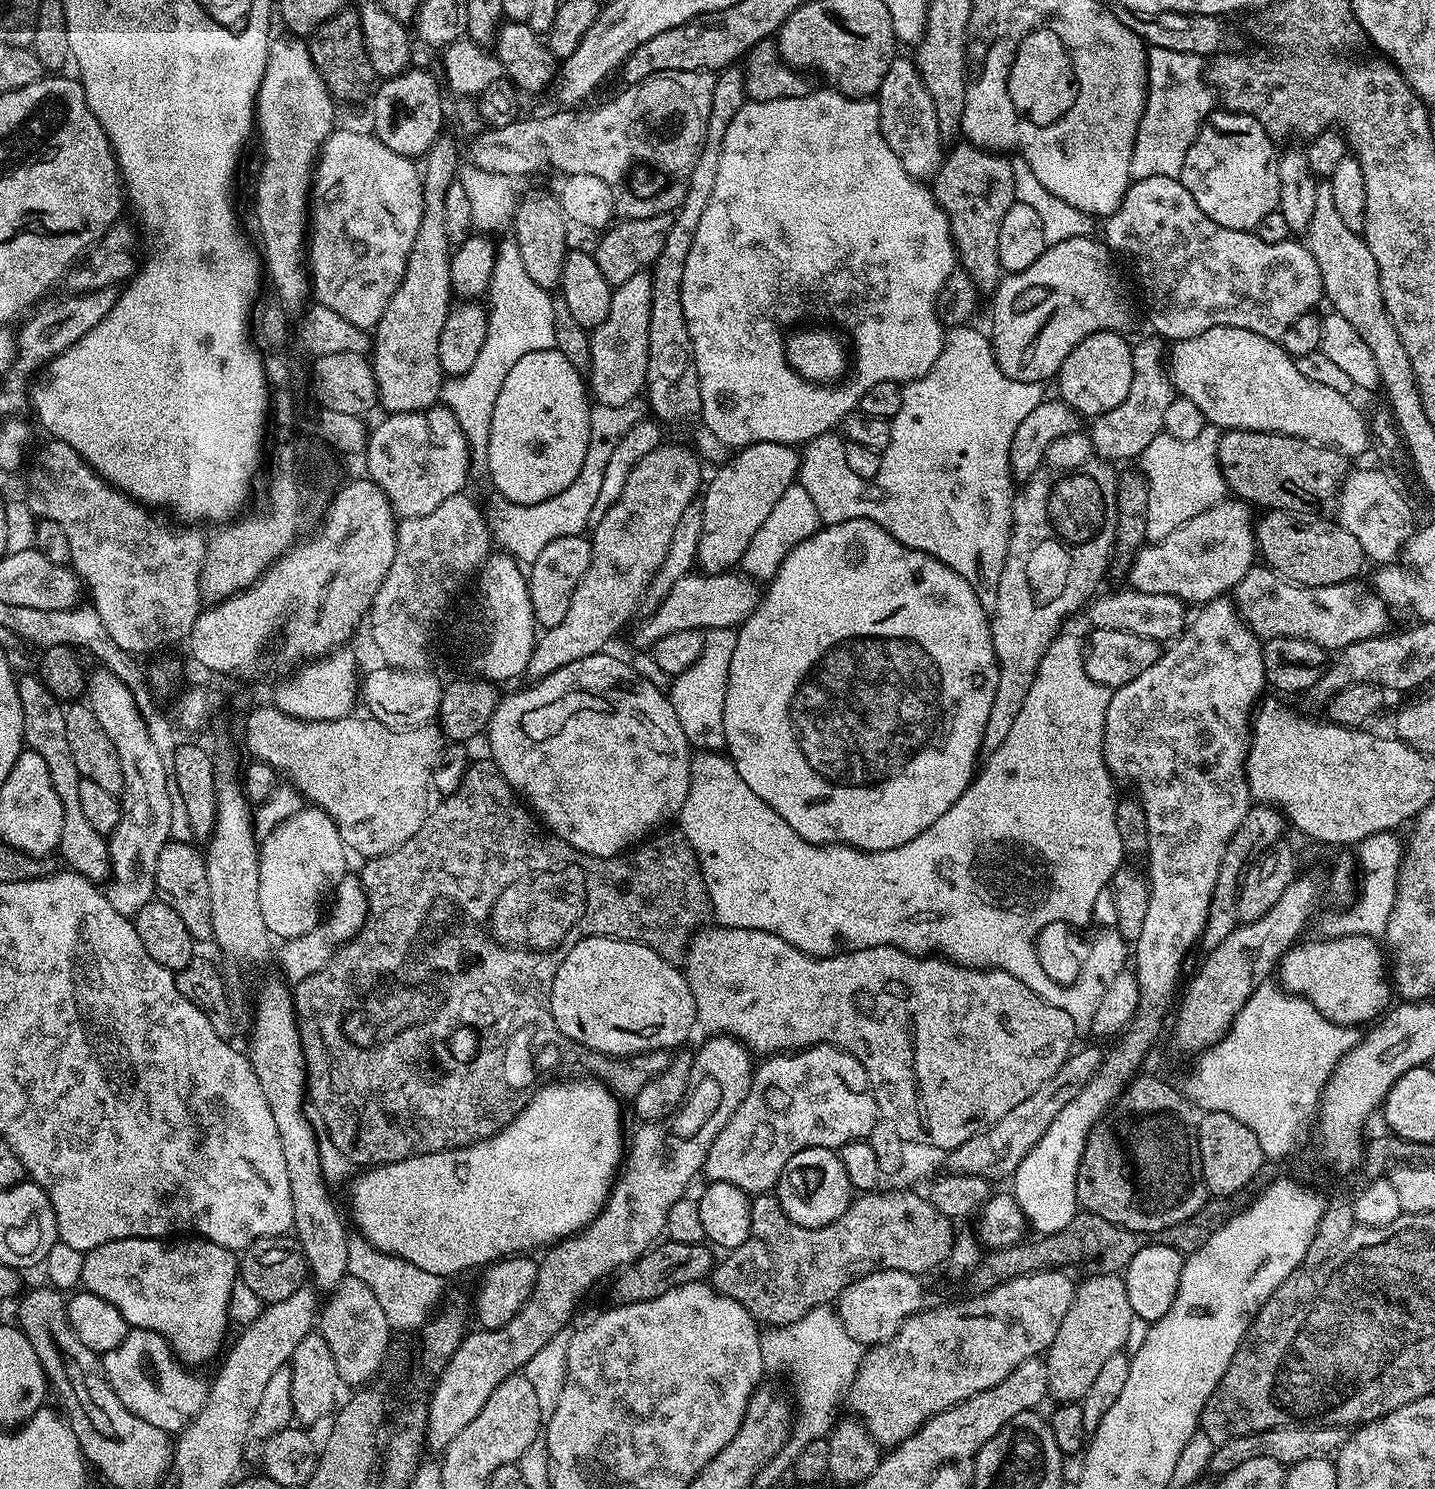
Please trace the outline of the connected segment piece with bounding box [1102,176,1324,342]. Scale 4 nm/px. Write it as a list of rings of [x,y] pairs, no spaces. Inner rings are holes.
[[[1159,176],[1158,178],[1142,178],[1141,180],[1132,180],[1128,185],[1126,194],[1122,198],[1122,202],[1118,206],[1118,210],[1112,213],[1103,221],[1104,235],[1102,240],[1104,244],[1111,249],[1113,253],[1121,252],[1124,256],[1136,260],[1136,264],[1140,267],[1140,276],[1144,279],[1144,304],[1148,307],[1148,320],[1152,323],[1151,331],[1157,337],[1163,338],[1168,342],[1185,340],[1186,338],[1194,338],[1198,334],[1202,334],[1206,330],[1210,330],[1214,326],[1234,326],[1242,330],[1250,330],[1254,334],[1262,334],[1266,338],[1279,341],[1280,336],[1290,326],[1295,319],[1301,318],[1302,315],[1311,313],[1316,307],[1315,304],[1322,300],[1324,296],[1324,287],[1322,286],[1322,274],[1318,270],[1318,262],[1314,262],[1314,254],[1310,254],[1307,243],[1298,241],[1296,238],[1289,238],[1282,242],[1262,242],[1262,238],[1256,236],[1255,231],[1243,232],[1242,230],[1230,230],[1226,226],[1218,226],[1218,222],[1214,222],[1210,218],[1206,218],[1206,214],[1202,214],[1202,210],[1198,210],[1198,206],[1194,202],[1194,198],[1190,194],[1190,190],[1186,190],[1186,186],[1182,186],[1179,178],[1174,176]]]

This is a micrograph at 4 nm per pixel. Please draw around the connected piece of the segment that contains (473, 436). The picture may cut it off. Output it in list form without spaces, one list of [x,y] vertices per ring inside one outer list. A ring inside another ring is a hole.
[[[515,239],[499,241],[496,244],[496,261],[492,271],[492,285],[486,293],[486,307],[488,309],[488,329],[486,330],[486,342],[482,342],[482,351],[474,361],[474,366],[466,370],[466,374],[445,379],[440,387],[439,403],[449,408],[458,420],[458,426],[462,428],[462,434],[466,436],[468,450],[471,456],[470,464],[473,469],[487,469],[488,443],[490,442],[490,422],[494,418],[494,402],[498,402],[498,390],[502,390],[502,382],[506,382],[506,374],[520,359],[526,358],[526,354],[534,354],[538,350],[550,350],[556,347],[554,326],[556,325],[553,297],[545,288],[538,286],[530,273],[526,271],[526,265],[522,263],[522,254],[518,254],[518,246]]]

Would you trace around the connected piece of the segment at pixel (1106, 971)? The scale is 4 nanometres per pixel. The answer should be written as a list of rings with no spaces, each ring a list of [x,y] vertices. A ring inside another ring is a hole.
[[[1086,914],[1084,921],[1063,920],[1063,917],[1058,920],[1050,920],[1046,924],[1040,925],[1040,928],[1036,929],[1036,932],[1032,933],[1032,955],[1036,957],[1036,965],[1039,966],[1046,977],[1047,987],[1056,992],[1060,992],[1069,1000],[1061,1005],[1070,1016],[1071,1020],[1075,1022],[1075,1028],[1077,1035],[1084,1036],[1091,1031],[1093,1024],[1094,1011],[1098,1008],[1099,1003],[1102,1000],[1102,996],[1106,992],[1106,988],[1110,986],[1110,982],[1117,977],[1117,975],[1125,969],[1127,958],[1130,958],[1130,948],[1128,942],[1121,935],[1115,927],[1105,927],[1100,936],[1092,938],[1090,936],[1090,928],[1094,921],[1093,914]],[[1054,924],[1060,924],[1060,926],[1066,926],[1072,934],[1072,942],[1074,942],[1074,958],[1076,958],[1076,974],[1070,978],[1070,980],[1058,980],[1054,976],[1050,976],[1040,960],[1040,936],[1044,934],[1044,930],[1048,930],[1050,926]]]

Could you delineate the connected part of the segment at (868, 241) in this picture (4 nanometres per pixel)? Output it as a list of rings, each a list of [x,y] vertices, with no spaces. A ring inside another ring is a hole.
[[[814,90],[814,91],[812,91],[812,92],[811,92],[811,93],[810,93],[810,95],[808,95],[808,96],[803,96],[803,97],[802,97],[802,98],[778,98],[778,99],[777,99],[777,100],[775,100],[775,101],[774,101],[774,102],[758,102],[758,101],[757,101],[757,100],[748,100],[748,101],[747,101],[747,102],[745,102],[745,104],[744,104],[744,105],[743,105],[743,106],[742,106],[742,110],[738,110],[738,114],[734,114],[734,118],[733,118],[733,119],[732,119],[732,121],[731,121],[731,122],[730,122],[730,126],[726,126],[726,138],[722,138],[722,158],[721,158],[721,159],[719,159],[719,161],[718,161],[718,178],[717,178],[717,179],[715,179],[715,181],[714,181],[714,194],[710,194],[710,204],[709,204],[709,205],[708,205],[708,206],[706,206],[706,214],[702,214],[702,222],[698,222],[698,230],[697,230],[697,231],[696,231],[696,233],[695,233],[695,234],[694,234],[694,246],[690,246],[690,255],[688,255],[688,257],[687,257],[687,258],[686,258],[686,270],[682,270],[682,310],[683,310],[683,311],[684,311],[684,317],[685,317],[685,318],[686,318],[686,326],[687,326],[687,327],[688,327],[688,333],[689,333],[689,334],[690,334],[690,342],[691,342],[691,343],[692,343],[692,360],[693,360],[693,362],[695,362],[695,363],[696,363],[696,373],[697,373],[697,374],[698,374],[698,385],[699,385],[699,387],[700,387],[700,394],[701,394],[701,406],[700,406],[700,411],[699,411],[699,415],[700,415],[700,416],[701,416],[701,417],[703,417],[703,416],[704,416],[704,421],[702,421],[702,424],[703,424],[703,427],[705,427],[705,428],[709,428],[709,429],[710,429],[710,431],[712,431],[712,433],[713,433],[713,434],[714,434],[714,438],[718,438],[718,439],[719,439],[719,440],[720,440],[720,441],[722,441],[722,443],[724,443],[724,444],[725,444],[725,446],[727,446],[727,447],[728,447],[728,448],[729,448],[729,449],[732,449],[732,450],[739,450],[739,449],[742,449],[742,448],[744,448],[744,447],[745,447],[745,446],[747,446],[747,444],[757,444],[757,443],[758,443],[758,442],[774,442],[774,443],[775,443],[775,444],[791,444],[791,445],[793,445],[793,446],[803,446],[803,445],[805,445],[805,444],[807,444],[807,443],[808,443],[808,441],[810,441],[810,440],[813,440],[813,439],[814,439],[814,437],[815,437],[815,436],[820,436],[820,435],[822,435],[822,434],[823,434],[823,432],[831,432],[831,431],[833,431],[833,429],[835,429],[835,428],[836,428],[836,427],[837,427],[837,426],[839,426],[839,424],[840,424],[840,423],[842,423],[842,421],[843,421],[843,420],[844,420],[844,419],[845,419],[845,418],[846,418],[846,414],[850,414],[850,413],[851,413],[851,412],[855,412],[855,411],[857,411],[857,409],[859,409],[859,407],[860,407],[860,399],[861,399],[861,398],[862,398],[862,394],[866,394],[866,390],[870,390],[870,386],[874,386],[874,385],[876,385],[876,384],[877,384],[877,383],[878,383],[878,382],[894,382],[894,383],[895,383],[895,384],[899,384],[899,385],[901,385],[901,386],[903,386],[903,385],[905,385],[905,384],[907,384],[907,383],[908,383],[908,381],[909,381],[909,380],[917,380],[917,378],[918,378],[918,377],[920,377],[920,376],[924,376],[924,375],[926,375],[926,374],[927,374],[927,372],[928,372],[928,371],[930,371],[930,369],[931,369],[931,368],[932,368],[932,366],[933,366],[933,364],[934,364],[934,362],[935,362],[935,361],[936,361],[936,359],[937,359],[937,358],[939,358],[939,357],[940,357],[940,351],[941,351],[941,350],[942,350],[942,346],[943,346],[943,345],[944,345],[944,337],[945,337],[945,335],[946,335],[946,328],[945,328],[945,325],[943,325],[943,324],[941,324],[941,322],[940,322],[940,319],[939,319],[939,318],[938,318],[938,314],[937,314],[937,313],[936,313],[936,299],[937,299],[937,298],[938,298],[938,290],[942,290],[942,282],[946,282],[946,278],[950,278],[950,274],[951,274],[951,273],[952,273],[952,272],[954,272],[954,271],[957,271],[957,268],[958,268],[958,261],[957,261],[957,259],[956,259],[956,247],[955,247],[955,246],[954,246],[954,242],[953,242],[953,241],[952,241],[952,235],[951,235],[951,234],[950,234],[950,222],[949,222],[949,221],[948,221],[948,219],[947,219],[947,218],[946,218],[946,214],[945,214],[945,213],[944,213],[944,212],[943,212],[943,210],[942,210],[942,209],[940,209],[940,207],[939,207],[939,206],[938,206],[938,202],[937,202],[937,201],[936,201],[936,199],[935,199],[935,198],[933,198],[933,197],[932,197],[932,189],[931,189],[931,187],[929,187],[929,185],[928,185],[928,184],[927,184],[927,183],[925,183],[925,181],[923,181],[923,180],[915,180],[915,178],[914,178],[914,177],[912,177],[912,176],[911,176],[911,175],[910,175],[910,174],[906,174],[906,170],[902,170],[902,162],[898,162],[898,158],[894,158],[894,150],[890,150],[890,146],[886,146],[886,138],[882,138],[882,130],[881,130],[881,129],[880,129],[880,105],[879,105],[879,103],[877,103],[877,101],[876,101],[876,100],[875,100],[875,99],[872,99],[872,98],[861,98],[861,97],[858,97],[858,96],[843,96],[843,95],[842,95],[842,93],[841,93],[841,92],[839,92],[839,90],[827,90],[827,91],[828,91],[828,92],[820,92],[820,90]],[[820,320],[829,320],[829,322],[830,322],[830,323],[832,323],[832,324],[837,324],[837,326],[836,326],[836,325],[832,325],[832,326],[835,326],[835,327],[836,327],[836,328],[837,328],[837,329],[840,329],[840,328],[845,328],[845,330],[846,330],[846,331],[848,331],[848,332],[849,332],[849,334],[850,334],[850,335],[852,335],[852,344],[851,344],[851,340],[850,340],[850,348],[851,348],[851,352],[850,352],[850,356],[851,356],[851,359],[852,359],[852,361],[851,361],[851,364],[850,364],[850,377],[851,377],[851,376],[852,376],[852,380],[848,380],[848,379],[849,379],[849,378],[844,378],[844,379],[841,379],[841,380],[840,380],[840,381],[839,381],[839,382],[836,382],[836,383],[833,383],[833,384],[832,384],[832,385],[831,385],[831,386],[829,386],[829,385],[827,385],[827,384],[815,384],[815,382],[814,382],[814,381],[813,381],[813,380],[807,380],[807,379],[806,379],[806,378],[802,378],[802,377],[801,377],[801,376],[799,376],[799,374],[797,374],[797,372],[795,372],[795,370],[794,370],[794,369],[792,369],[792,368],[791,368],[791,367],[790,367],[790,366],[789,366],[789,365],[788,365],[788,360],[787,360],[787,359],[786,359],[786,357],[785,357],[785,356],[784,356],[784,341],[785,341],[785,339],[786,339],[786,331],[785,331],[785,332],[784,332],[784,328],[788,328],[788,327],[789,327],[789,328],[788,328],[788,329],[791,329],[791,328],[792,328],[792,327],[793,327],[793,326],[800,326],[800,325],[803,325],[803,324],[804,324],[804,323],[805,323],[805,322],[824,322],[824,321],[820,321]]]

